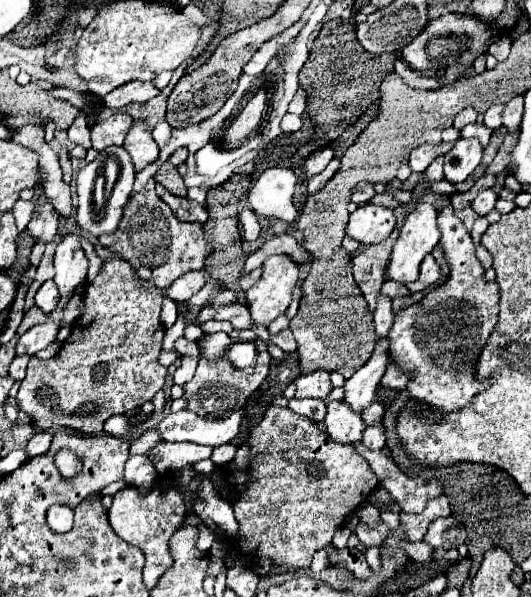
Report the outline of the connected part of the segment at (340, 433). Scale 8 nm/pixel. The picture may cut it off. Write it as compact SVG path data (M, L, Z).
M330 401L328 403L328 413L324 417L324 427L328 437L334 443L352 443L360 441L362 431L366 429L366 423L362 421L360 415L354 415L342 401Z

